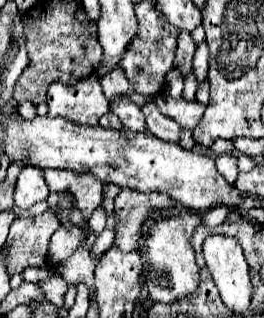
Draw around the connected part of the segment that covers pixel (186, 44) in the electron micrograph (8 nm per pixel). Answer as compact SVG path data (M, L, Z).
M181 31L179 33L179 41L177 41L177 51L175 51L175 67L181 71L183 77L187 77L193 71L191 59L193 59L195 49L197 49L197 45L193 43L191 33L189 31Z

